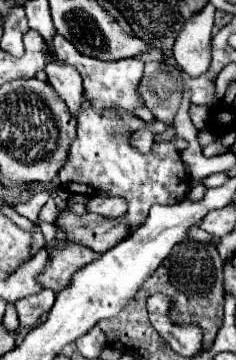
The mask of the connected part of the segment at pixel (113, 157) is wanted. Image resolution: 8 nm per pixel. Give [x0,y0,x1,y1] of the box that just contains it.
[58,99,190,229]

